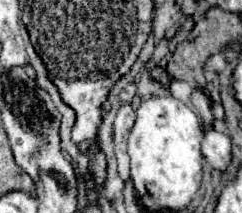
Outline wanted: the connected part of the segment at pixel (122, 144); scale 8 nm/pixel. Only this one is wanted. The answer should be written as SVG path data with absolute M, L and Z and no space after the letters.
M121 104L115 116L115 154L119 162L119 174L123 180L129 178L129 154L127 154L127 136L135 124L135 112L129 104Z

